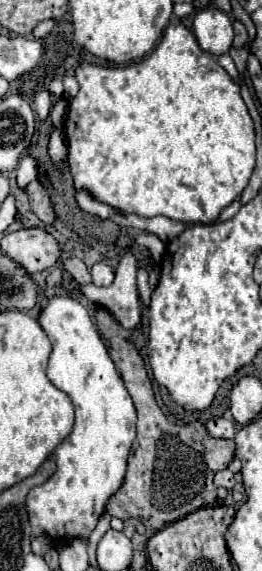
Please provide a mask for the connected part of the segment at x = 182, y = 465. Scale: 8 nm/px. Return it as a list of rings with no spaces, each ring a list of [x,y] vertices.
[[[97,308],[97,324],[99,332],[111,342],[109,354],[117,370],[121,370],[119,374],[137,408],[137,448],[133,444],[125,484],[107,504],[107,512],[121,520],[143,518],[153,524],[153,530],[161,530],[165,524],[171,524],[171,520],[181,520],[183,516],[217,500],[213,476],[219,470],[225,470],[233,460],[235,442],[215,440],[207,434],[201,422],[167,424],[165,414],[155,402],[143,358],[137,348],[127,342],[131,332],[121,328],[107,308]]]

